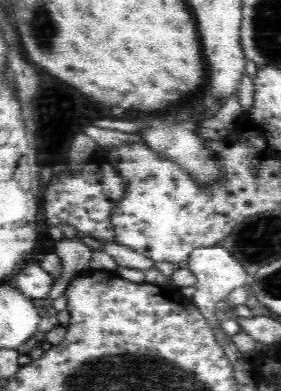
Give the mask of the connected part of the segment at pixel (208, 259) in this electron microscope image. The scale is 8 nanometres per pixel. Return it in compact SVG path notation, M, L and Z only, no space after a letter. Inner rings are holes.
M220 244L203 246L192 250L187 261L189 272L192 272L193 276L196 277L196 291L192 297L192 301L202 312L204 318L208 320L210 327L214 330L219 330L221 326L219 326L220 321L215 314L217 312L216 303L219 300L225 301L227 294L231 293L232 290L249 284L251 278L244 271L242 263Z

